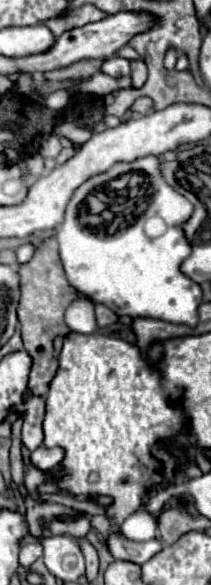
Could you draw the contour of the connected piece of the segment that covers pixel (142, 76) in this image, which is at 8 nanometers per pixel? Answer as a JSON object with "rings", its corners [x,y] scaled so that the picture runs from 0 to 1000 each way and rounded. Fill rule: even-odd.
{"rings":[[[621,104],[621,149],[668,152],[687,145],[697,135],[697,115],[678,111],[678,104]]]}

